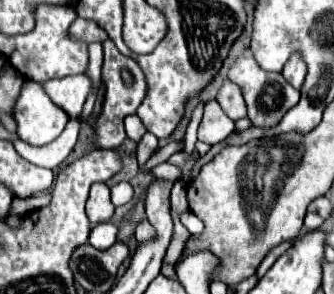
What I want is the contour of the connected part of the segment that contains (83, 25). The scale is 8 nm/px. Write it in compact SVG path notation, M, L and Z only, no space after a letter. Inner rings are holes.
M78 17L72 27L70 27L70 35L80 39L80 41L86 41L86 43L92 43L92 41L106 41L106 31L96 23L96 21L86 21L82 17Z

